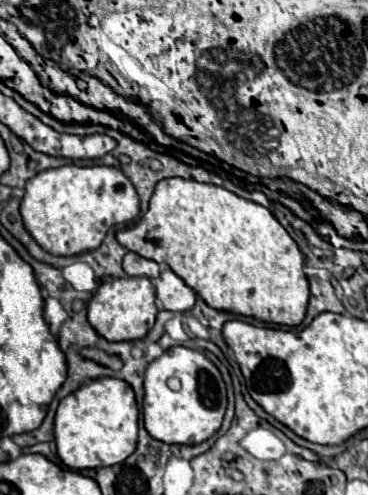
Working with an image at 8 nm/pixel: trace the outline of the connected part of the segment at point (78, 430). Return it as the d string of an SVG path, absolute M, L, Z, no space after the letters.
M97 378L85 382L77 392L65 396L55 414L55 444L59 460L71 470L91 470L127 460L137 446L139 410L133 388L119 378Z

